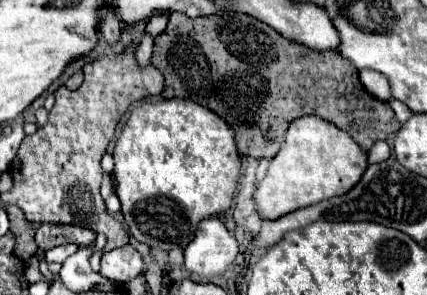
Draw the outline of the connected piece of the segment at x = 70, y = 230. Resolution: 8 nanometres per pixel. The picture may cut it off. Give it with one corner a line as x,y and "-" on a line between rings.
42,223
36,229
36,245
42,251
54,249
58,245
68,245
74,243
78,247
88,247
92,245
96,239
96,233
78,225
50,225
50,223

